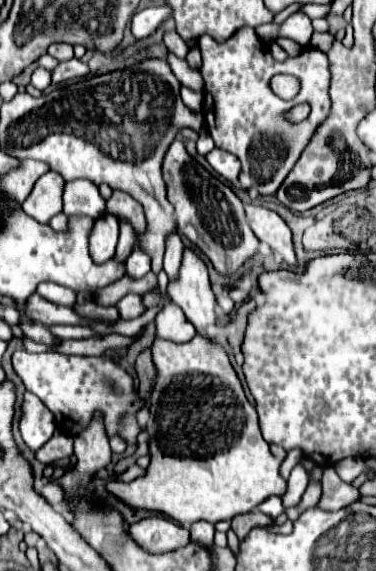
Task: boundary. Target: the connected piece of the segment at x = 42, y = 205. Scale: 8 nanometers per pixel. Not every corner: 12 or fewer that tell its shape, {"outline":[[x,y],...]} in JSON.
{"outline":[[54,171],[36,181],[22,205],[38,223],[62,211],[64,179]]}

